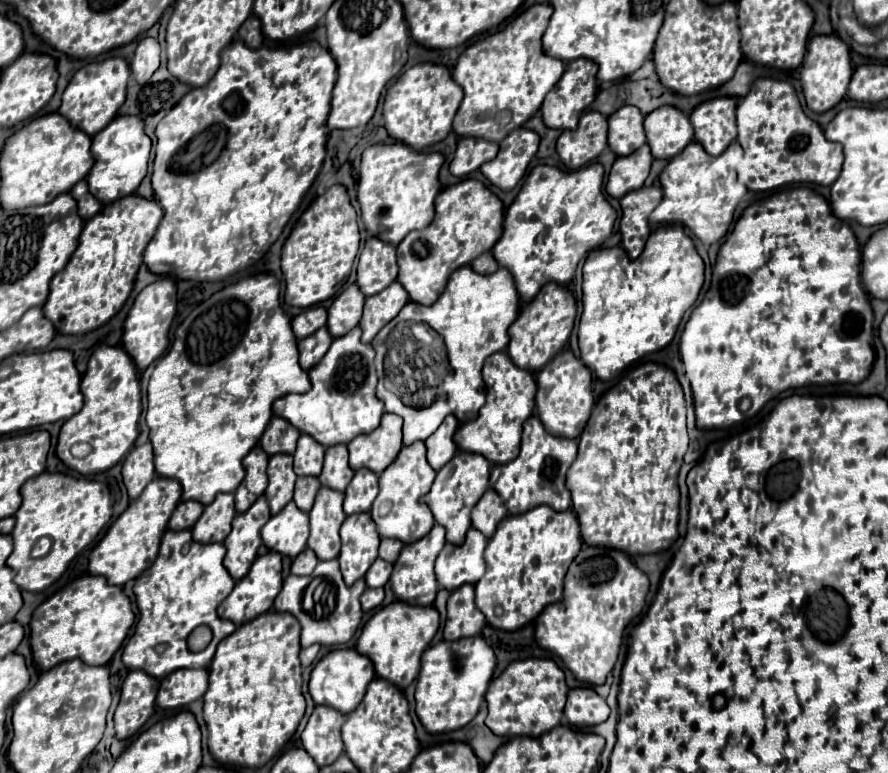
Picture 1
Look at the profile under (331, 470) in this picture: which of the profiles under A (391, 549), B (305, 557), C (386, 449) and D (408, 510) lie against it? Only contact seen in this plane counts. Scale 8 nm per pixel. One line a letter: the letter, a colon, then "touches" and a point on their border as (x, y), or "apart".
A: apart
B: apart
C: touches (348, 459)
D: apart

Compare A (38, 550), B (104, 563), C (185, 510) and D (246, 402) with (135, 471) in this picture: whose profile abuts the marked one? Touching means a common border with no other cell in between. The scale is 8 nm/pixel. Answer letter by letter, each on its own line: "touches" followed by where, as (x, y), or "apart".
A: apart
B: touches (144, 488)
C: apart
D: touches (153, 455)

